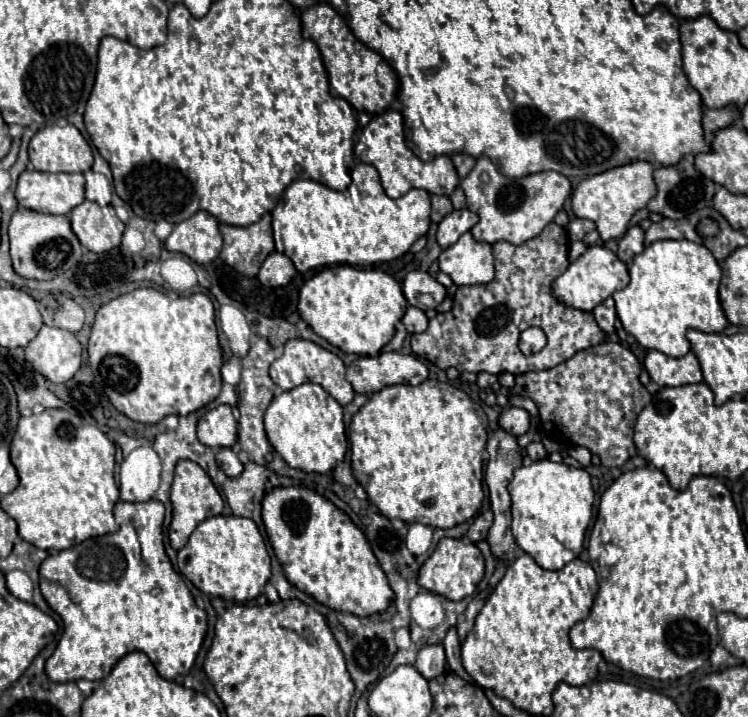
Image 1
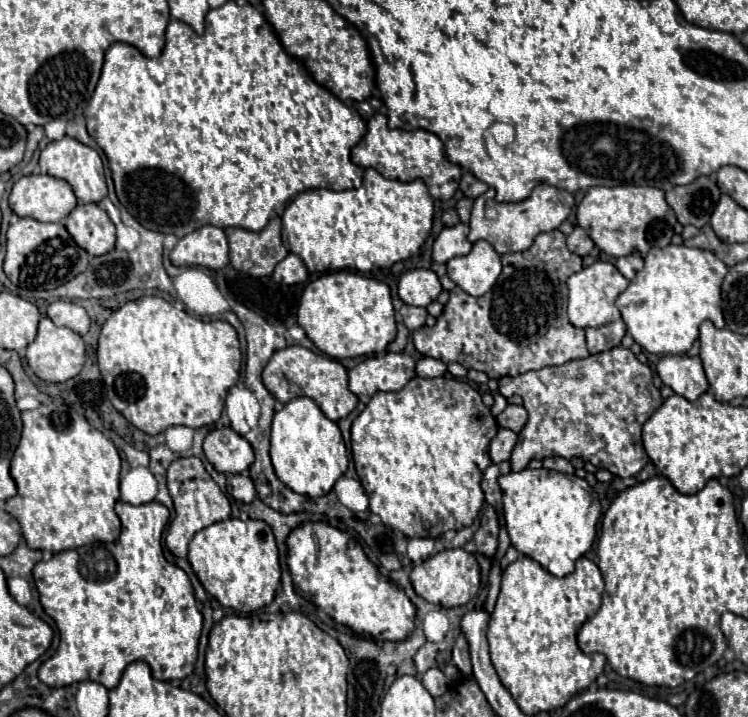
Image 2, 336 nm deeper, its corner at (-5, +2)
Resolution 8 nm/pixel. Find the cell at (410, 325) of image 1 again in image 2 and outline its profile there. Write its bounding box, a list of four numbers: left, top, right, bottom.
[400,305,428,331]

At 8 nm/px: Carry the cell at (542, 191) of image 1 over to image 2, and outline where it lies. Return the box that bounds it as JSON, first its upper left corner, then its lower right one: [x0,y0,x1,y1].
[468,185,574,255]

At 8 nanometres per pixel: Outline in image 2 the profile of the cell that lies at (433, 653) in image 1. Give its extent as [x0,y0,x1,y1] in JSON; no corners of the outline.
[422,669,448,697]

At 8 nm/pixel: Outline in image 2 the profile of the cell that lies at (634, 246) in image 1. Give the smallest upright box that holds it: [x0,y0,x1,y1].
[616,253,644,279]

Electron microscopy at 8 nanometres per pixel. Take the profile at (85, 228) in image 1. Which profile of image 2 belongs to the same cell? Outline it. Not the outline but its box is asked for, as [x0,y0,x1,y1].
[64,203,116,257]

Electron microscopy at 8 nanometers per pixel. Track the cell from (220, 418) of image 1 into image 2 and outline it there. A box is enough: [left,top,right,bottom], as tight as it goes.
[204,427,254,475]

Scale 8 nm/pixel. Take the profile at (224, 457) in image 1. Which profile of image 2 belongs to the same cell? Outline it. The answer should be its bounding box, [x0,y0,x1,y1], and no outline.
[226,473,256,503]

